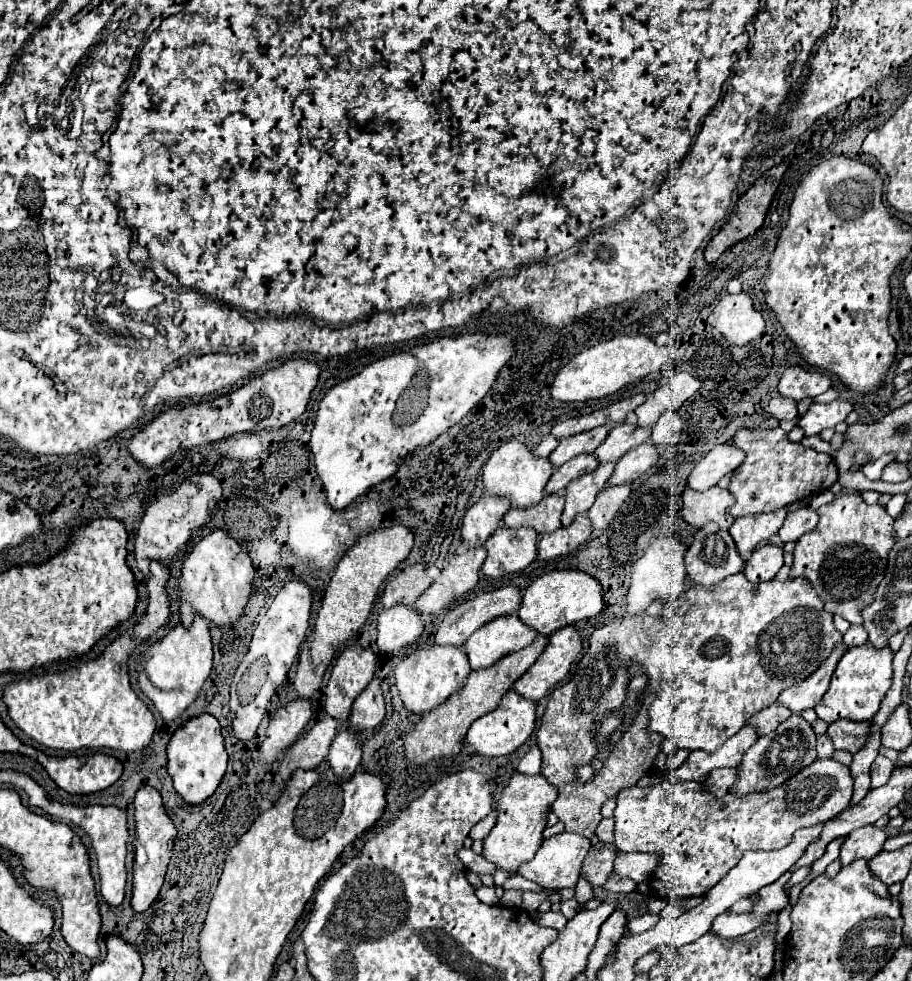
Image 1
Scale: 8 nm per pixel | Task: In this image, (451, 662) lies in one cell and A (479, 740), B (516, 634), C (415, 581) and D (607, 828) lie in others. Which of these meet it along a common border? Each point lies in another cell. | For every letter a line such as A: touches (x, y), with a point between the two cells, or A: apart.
A: apart
B: touches (467, 658)
C: apart
D: apart

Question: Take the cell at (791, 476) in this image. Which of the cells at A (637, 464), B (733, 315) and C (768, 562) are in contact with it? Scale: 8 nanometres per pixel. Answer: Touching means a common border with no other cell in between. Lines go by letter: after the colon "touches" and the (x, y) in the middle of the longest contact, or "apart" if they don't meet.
A: apart
B: apart
C: apart

